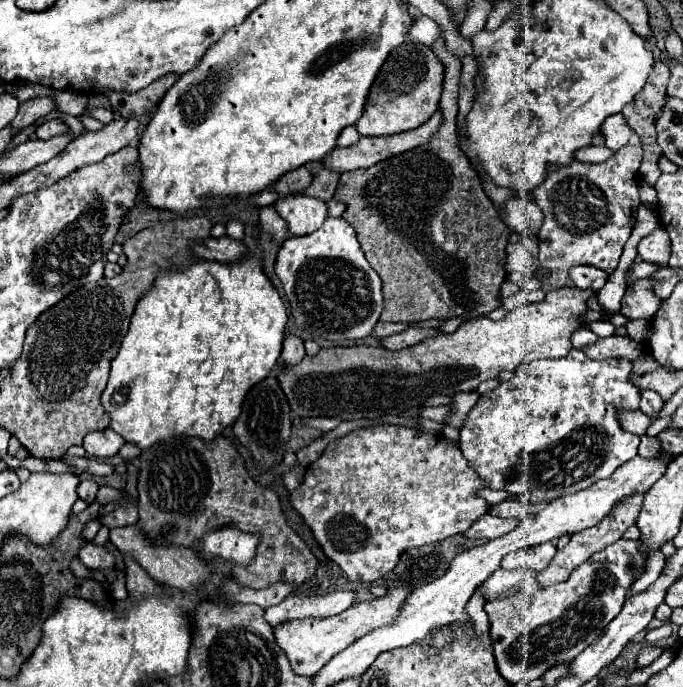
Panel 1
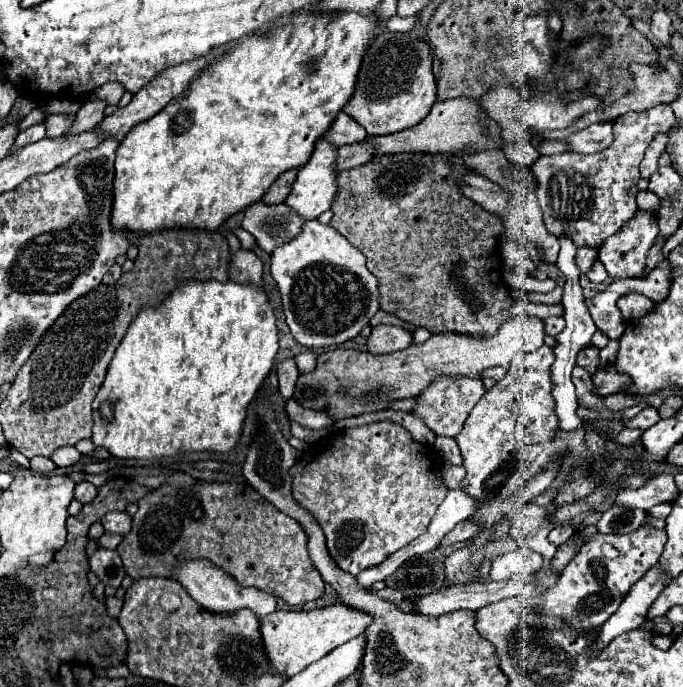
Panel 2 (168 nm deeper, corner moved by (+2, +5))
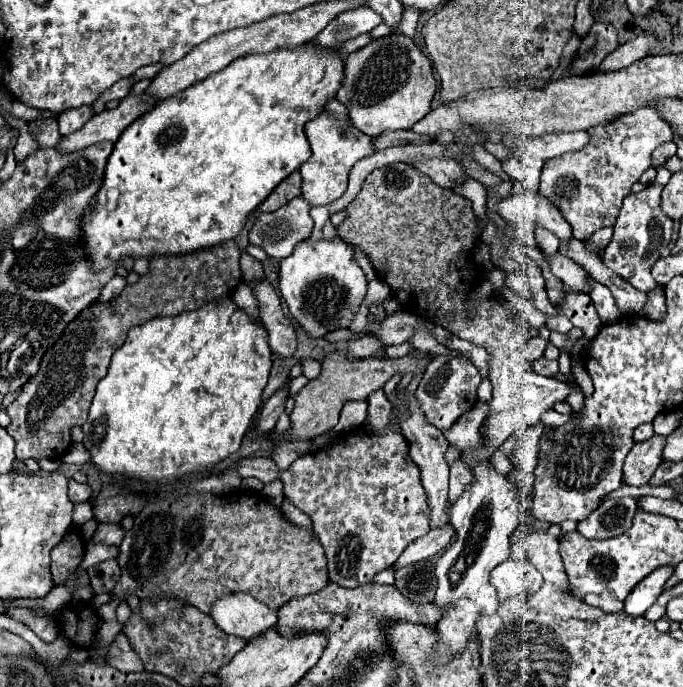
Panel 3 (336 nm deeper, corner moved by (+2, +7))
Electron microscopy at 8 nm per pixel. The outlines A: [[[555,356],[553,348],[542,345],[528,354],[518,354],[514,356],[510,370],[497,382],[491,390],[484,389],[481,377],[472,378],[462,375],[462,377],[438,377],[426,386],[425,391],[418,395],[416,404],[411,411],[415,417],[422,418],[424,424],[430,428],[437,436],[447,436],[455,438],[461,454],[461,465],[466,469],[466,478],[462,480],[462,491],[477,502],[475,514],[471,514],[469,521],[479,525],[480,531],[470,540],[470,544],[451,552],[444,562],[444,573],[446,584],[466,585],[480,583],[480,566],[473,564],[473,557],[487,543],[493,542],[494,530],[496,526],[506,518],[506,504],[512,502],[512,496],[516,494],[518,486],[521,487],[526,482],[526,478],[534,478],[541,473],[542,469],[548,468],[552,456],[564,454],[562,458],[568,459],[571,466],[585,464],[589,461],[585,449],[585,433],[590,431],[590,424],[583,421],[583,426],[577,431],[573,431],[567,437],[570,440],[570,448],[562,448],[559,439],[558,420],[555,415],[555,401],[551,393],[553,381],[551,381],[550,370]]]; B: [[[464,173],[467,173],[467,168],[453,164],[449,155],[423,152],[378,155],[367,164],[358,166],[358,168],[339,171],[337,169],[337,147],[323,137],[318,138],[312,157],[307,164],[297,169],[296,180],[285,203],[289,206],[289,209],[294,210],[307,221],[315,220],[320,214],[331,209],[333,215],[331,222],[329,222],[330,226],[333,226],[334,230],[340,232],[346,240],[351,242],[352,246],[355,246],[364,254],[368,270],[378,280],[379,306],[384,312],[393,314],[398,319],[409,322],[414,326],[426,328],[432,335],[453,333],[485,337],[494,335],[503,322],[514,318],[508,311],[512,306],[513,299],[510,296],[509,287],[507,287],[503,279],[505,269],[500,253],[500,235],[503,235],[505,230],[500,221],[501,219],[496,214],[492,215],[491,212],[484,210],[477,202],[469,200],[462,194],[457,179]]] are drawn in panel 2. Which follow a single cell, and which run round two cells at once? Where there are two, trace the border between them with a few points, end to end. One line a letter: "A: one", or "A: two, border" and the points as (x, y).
A: two, border (487, 391), (471, 408), (465, 422), (455, 437)
B: two, border (339, 171), (336, 178), (335, 195), (330, 204), (331, 208)

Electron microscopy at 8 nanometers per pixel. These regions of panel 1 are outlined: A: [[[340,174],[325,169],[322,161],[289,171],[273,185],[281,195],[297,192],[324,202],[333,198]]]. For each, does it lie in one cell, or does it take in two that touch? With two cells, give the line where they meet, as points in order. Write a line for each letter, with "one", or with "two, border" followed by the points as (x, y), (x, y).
A: two, border (311, 166), (313, 180), (298, 192)

